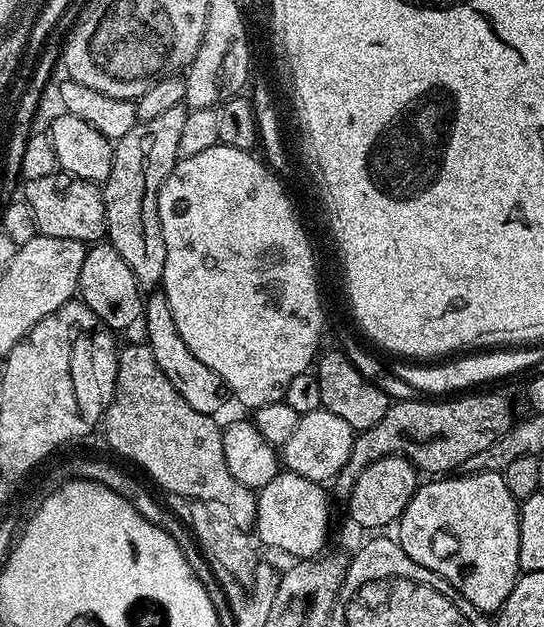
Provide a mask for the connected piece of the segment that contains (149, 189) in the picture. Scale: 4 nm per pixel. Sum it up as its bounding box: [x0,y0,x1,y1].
[101,105,188,292]

